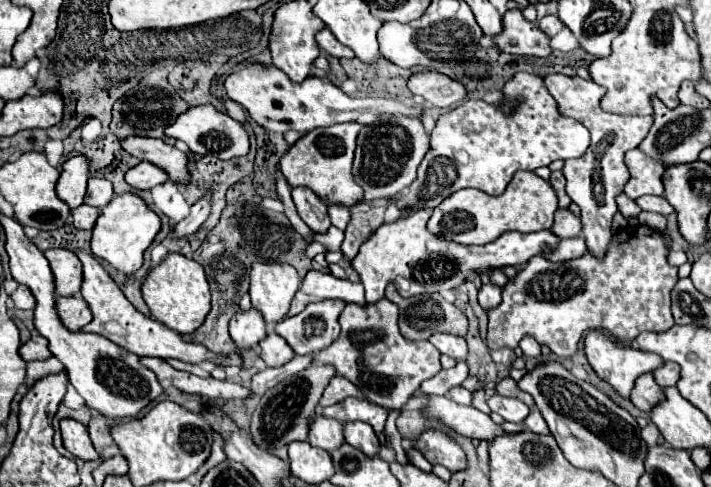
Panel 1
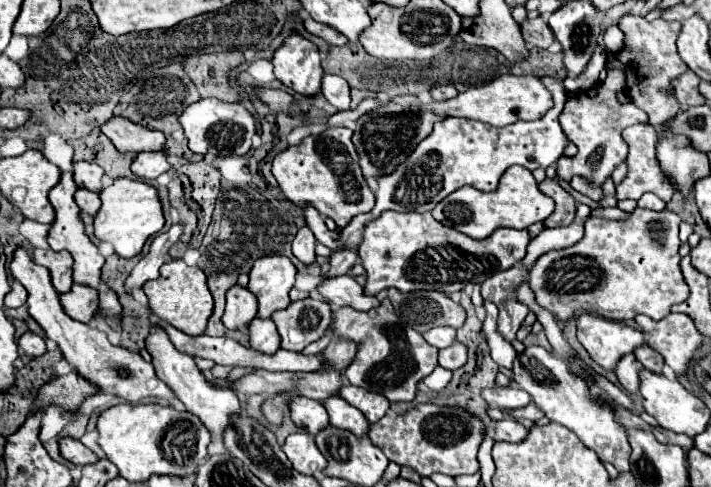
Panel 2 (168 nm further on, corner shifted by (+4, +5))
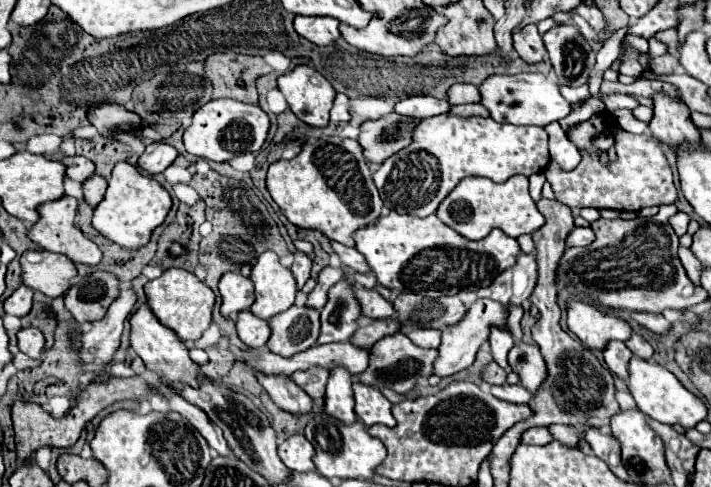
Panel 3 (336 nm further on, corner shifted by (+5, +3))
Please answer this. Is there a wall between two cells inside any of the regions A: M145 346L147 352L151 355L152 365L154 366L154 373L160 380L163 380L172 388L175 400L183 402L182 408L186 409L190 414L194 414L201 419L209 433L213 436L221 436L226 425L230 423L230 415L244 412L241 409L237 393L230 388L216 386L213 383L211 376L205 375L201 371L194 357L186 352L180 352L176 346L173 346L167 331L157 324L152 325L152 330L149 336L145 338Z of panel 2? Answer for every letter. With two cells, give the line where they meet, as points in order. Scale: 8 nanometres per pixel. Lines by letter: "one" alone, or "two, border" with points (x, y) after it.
A: one

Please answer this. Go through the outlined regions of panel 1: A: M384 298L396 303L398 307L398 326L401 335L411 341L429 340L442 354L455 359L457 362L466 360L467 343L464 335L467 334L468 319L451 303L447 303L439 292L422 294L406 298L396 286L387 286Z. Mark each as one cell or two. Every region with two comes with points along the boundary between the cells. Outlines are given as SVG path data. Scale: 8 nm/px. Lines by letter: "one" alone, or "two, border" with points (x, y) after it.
A: two, border (463, 337), (449, 332), (438, 331), (434, 332), (429, 339)

